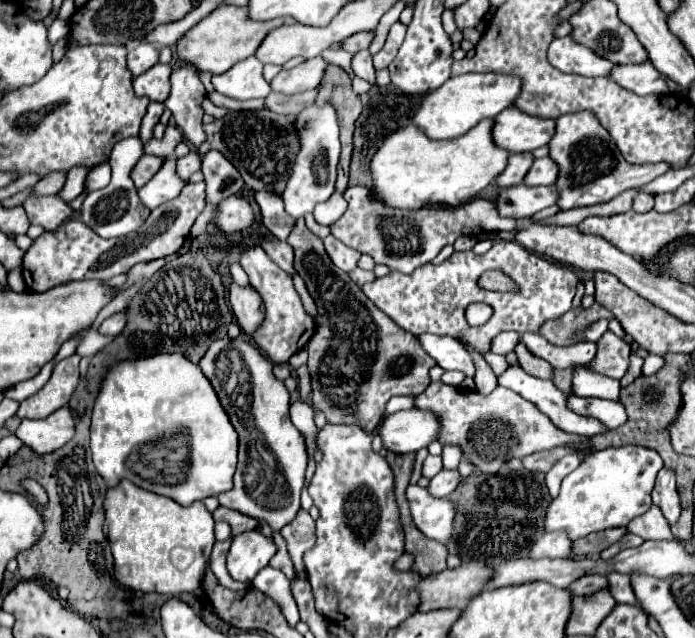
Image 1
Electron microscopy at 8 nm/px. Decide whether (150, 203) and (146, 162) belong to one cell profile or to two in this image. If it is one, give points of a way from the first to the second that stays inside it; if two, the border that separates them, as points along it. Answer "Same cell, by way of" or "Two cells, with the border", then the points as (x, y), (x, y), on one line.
Two cells, with the border (137, 191), (143, 185), (146, 185), (151, 180), (151, 177), (159, 171), (166, 158)

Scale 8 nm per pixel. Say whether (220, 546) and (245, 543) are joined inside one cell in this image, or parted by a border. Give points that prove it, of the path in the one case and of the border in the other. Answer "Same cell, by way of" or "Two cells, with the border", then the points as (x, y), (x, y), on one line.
Two cells, with the border (232, 538), (232, 545), (226, 556), (227, 571), (232, 580), (249, 585)

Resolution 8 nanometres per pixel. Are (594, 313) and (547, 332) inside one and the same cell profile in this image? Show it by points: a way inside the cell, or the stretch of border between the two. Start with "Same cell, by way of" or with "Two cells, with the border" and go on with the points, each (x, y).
Same cell, by way of (548, 333)

